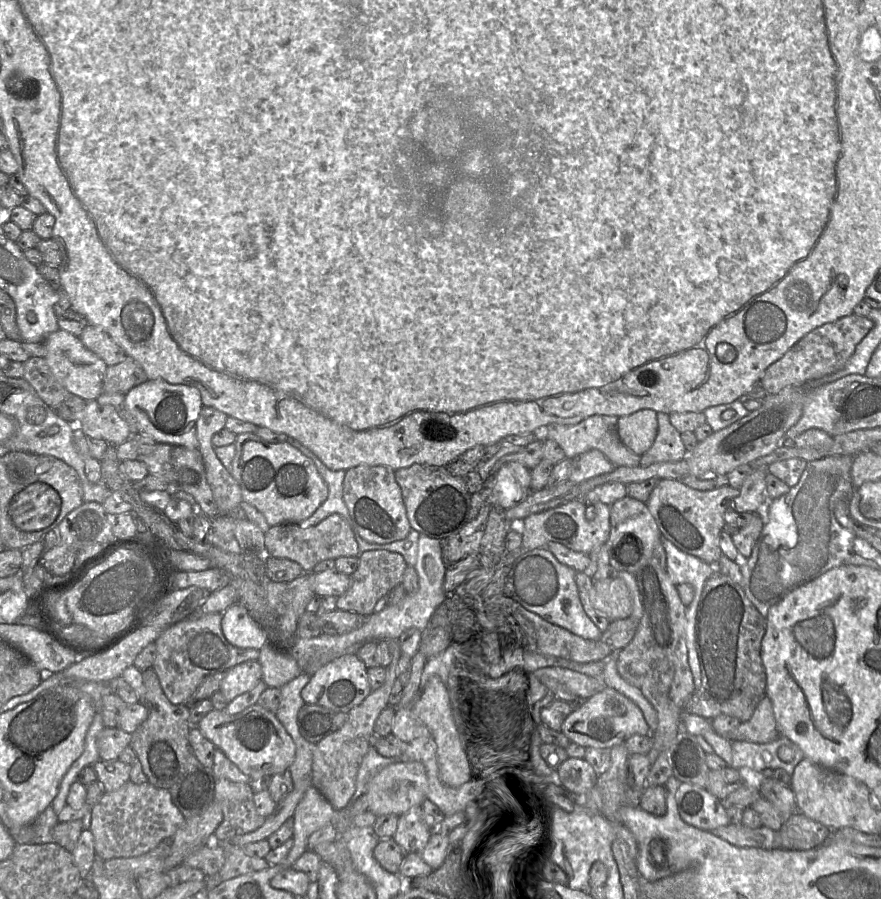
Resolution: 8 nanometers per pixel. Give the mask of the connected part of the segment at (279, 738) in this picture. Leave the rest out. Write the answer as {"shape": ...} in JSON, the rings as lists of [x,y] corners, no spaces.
{"shape":[[[257,703],[236,714],[213,709],[197,724],[201,733],[238,767],[244,774],[257,777],[274,775],[289,769],[295,758],[295,743],[275,713]]]}

